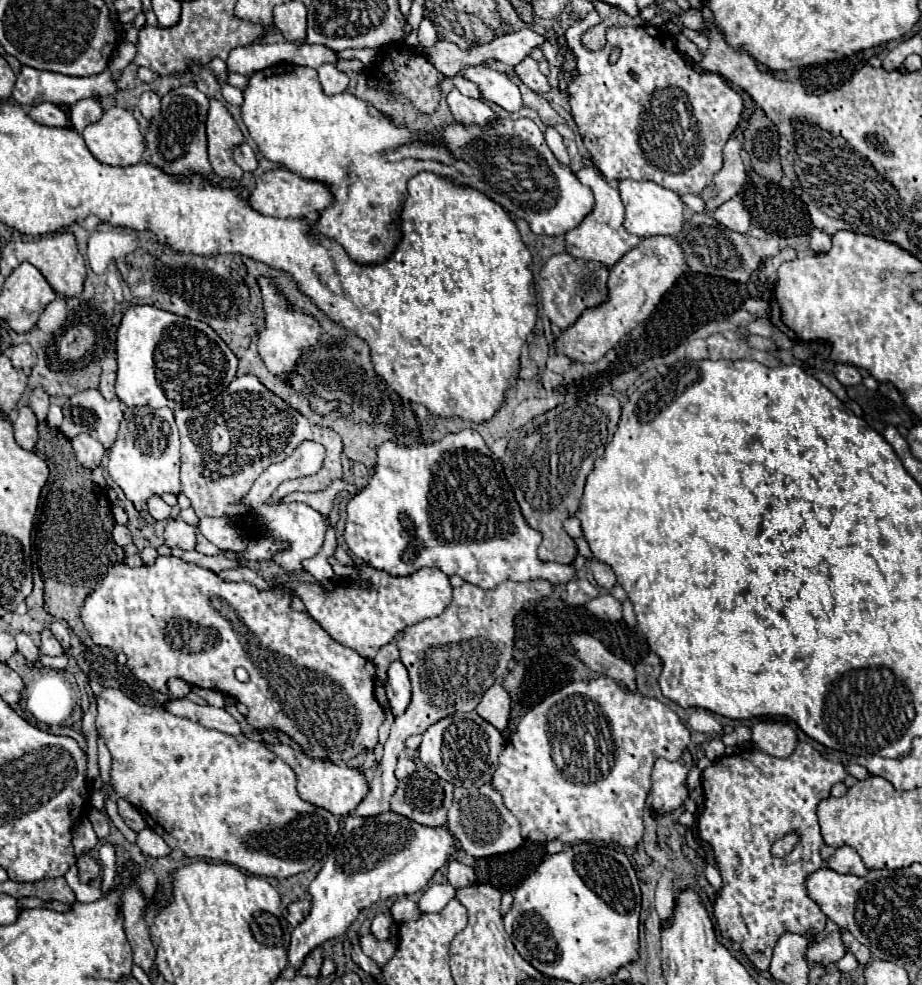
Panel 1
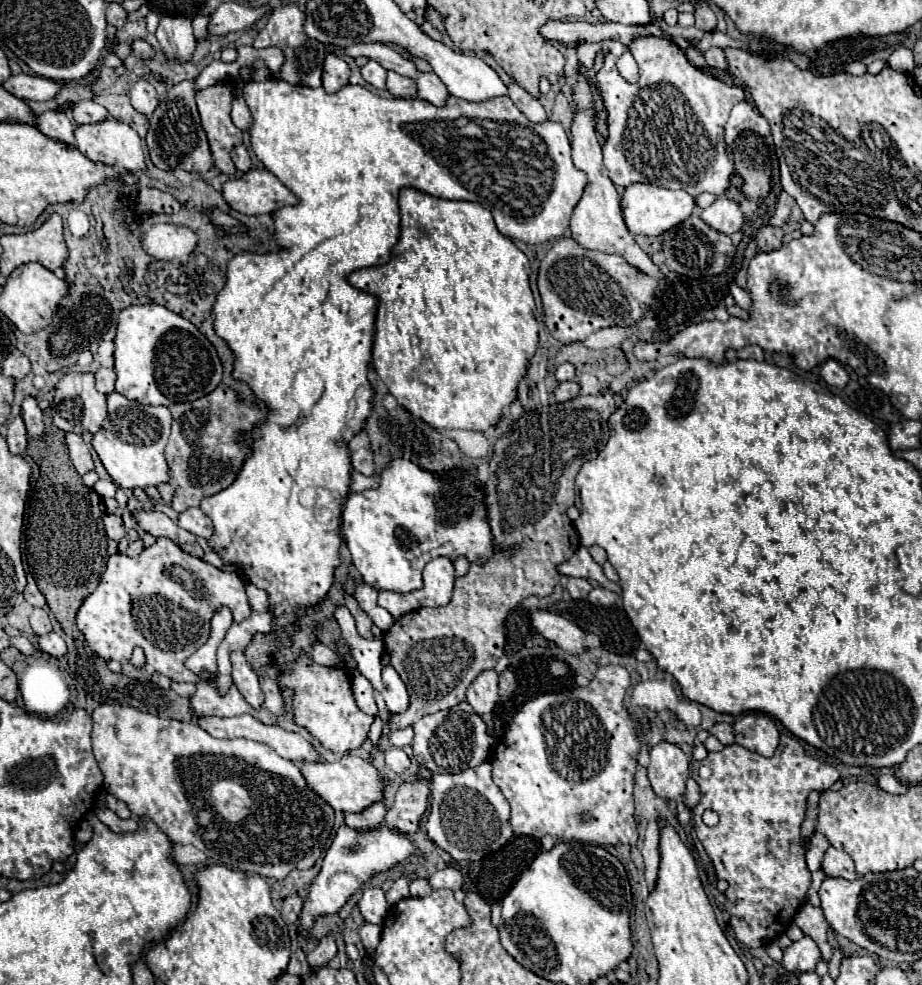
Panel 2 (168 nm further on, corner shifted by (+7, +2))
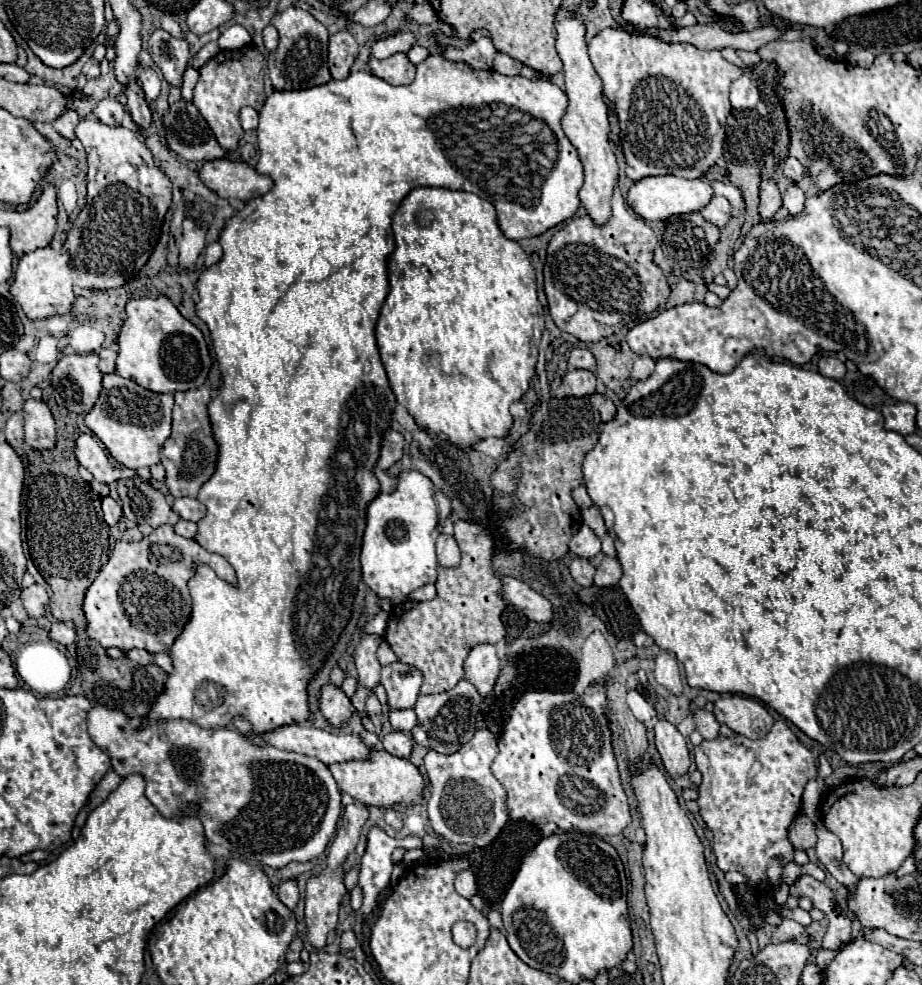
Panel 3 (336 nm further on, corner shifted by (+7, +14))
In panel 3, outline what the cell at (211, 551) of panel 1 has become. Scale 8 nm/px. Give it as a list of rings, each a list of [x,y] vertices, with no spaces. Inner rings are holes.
[[[180,520],[180,522],[174,526],[174,530],[176,530],[176,534],[180,534],[180,536],[184,536],[184,538],[194,538],[194,536],[196,536],[198,526],[196,526],[194,522]]]

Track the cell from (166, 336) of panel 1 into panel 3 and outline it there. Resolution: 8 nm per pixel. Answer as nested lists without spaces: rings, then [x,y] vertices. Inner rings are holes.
[[[138,298],[138,300],[130,300],[126,304],[126,322],[122,326],[122,332],[118,334],[118,360],[116,360],[116,372],[124,378],[134,380],[136,384],[152,390],[152,392],[178,392],[178,390],[192,390],[192,388],[200,388],[210,372],[210,354],[208,354],[208,346],[206,340],[202,336],[202,332],[190,322],[186,320],[178,308],[174,308],[174,304],[166,298]]]

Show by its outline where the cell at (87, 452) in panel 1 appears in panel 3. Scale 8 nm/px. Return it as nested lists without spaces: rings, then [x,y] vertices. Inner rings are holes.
[[[80,434],[78,436],[74,454],[76,454],[78,462],[84,468],[88,468],[88,472],[94,476],[94,480],[104,482],[104,484],[112,484],[112,482],[116,482],[120,478],[130,478],[130,476],[136,474],[134,470],[124,468],[124,466],[116,468],[110,462],[110,458],[108,458],[104,446],[100,444],[100,440],[96,436],[92,436],[92,434]]]

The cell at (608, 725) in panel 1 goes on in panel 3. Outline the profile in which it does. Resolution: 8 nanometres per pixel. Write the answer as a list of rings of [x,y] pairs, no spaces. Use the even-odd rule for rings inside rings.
[[[594,684],[588,686],[584,694],[574,694],[574,692],[526,692],[526,696],[522,696],[516,706],[510,712],[510,720],[505,725],[498,739],[498,748],[500,752],[496,756],[496,760],[492,762],[492,774],[498,778],[498,782],[504,786],[506,794],[508,794],[508,812],[512,820],[526,820],[532,822],[536,826],[542,826],[546,822],[554,822],[558,824],[560,830],[564,832],[584,832],[584,834],[598,834],[598,836],[612,836],[612,834],[620,834],[628,824],[630,824],[630,808],[628,808],[628,800],[624,794],[624,788],[620,784],[620,774],[616,768],[616,760],[612,754],[612,742],[610,742],[610,728],[608,728],[608,720],[604,714],[604,706],[606,706],[606,688],[604,684]]]

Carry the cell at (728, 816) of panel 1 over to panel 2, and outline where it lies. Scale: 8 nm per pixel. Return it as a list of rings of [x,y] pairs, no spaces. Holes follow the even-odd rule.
[[[782,734],[772,758],[764,758],[744,746],[732,744],[722,752],[710,752],[700,763],[694,762],[692,778],[698,782],[702,794],[700,804],[692,812],[698,840],[702,840],[702,846],[712,858],[716,876],[728,880],[728,890],[724,892],[724,912],[730,916],[730,926],[738,942],[748,948],[762,948],[786,932],[800,906],[808,902],[812,872],[806,866],[806,844],[800,834],[800,822],[806,814],[808,794],[812,790],[828,790],[836,780],[840,780],[840,772],[834,766],[808,756],[798,738],[792,734]],[[706,808],[712,808],[720,816],[720,822],[712,828],[702,822],[702,812]]]

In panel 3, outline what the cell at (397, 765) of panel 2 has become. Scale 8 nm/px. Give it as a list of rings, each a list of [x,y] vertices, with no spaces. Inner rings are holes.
[[[394,730],[390,734],[386,734],[382,738],[382,746],[386,752],[394,754],[394,756],[400,756],[400,758],[408,758],[412,754],[412,746],[414,746],[414,740],[406,734],[406,732],[400,732],[400,730]]]

